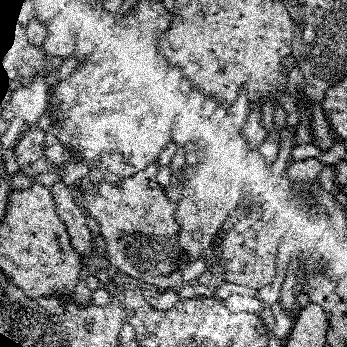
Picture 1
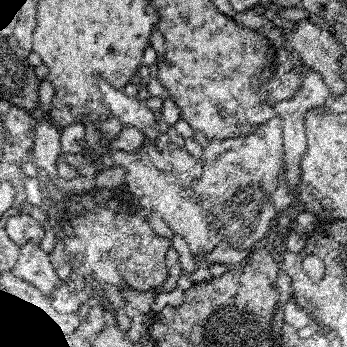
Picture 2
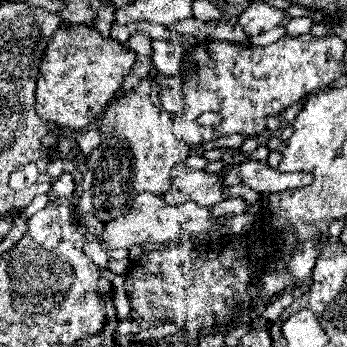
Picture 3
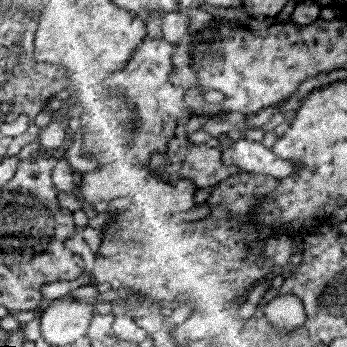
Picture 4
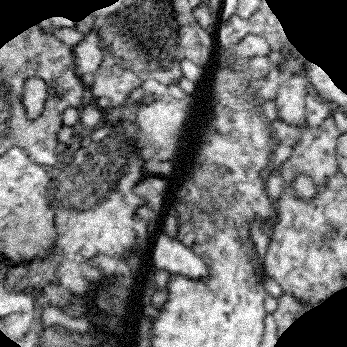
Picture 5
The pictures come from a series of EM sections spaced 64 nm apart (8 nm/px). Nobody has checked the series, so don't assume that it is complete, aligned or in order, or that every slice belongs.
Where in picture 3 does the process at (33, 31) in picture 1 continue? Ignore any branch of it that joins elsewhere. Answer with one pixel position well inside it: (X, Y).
(232, 7)

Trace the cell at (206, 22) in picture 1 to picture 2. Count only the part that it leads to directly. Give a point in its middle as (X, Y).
(95, 23)

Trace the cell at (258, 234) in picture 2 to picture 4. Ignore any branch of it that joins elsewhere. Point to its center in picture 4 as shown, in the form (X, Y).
(137, 109)

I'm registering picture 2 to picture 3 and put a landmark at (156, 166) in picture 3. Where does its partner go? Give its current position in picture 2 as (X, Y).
(218, 173)

